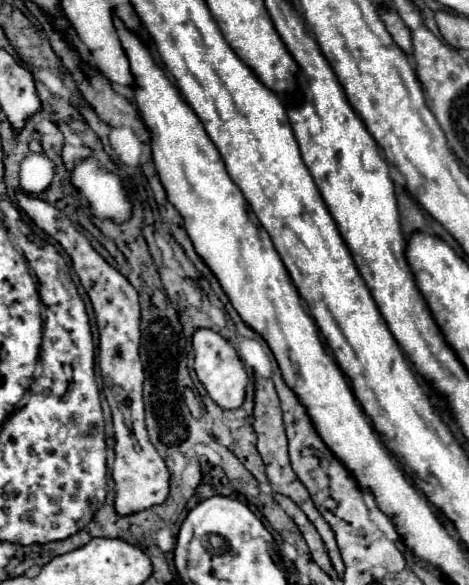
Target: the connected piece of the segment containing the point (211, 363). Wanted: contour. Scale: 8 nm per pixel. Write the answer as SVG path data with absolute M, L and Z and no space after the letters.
M196 329L192 337L194 347L194 371L200 383L206 387L208 395L222 407L222 409L238 409L246 395L248 375L244 371L244 363L240 361L236 349L212 329Z

